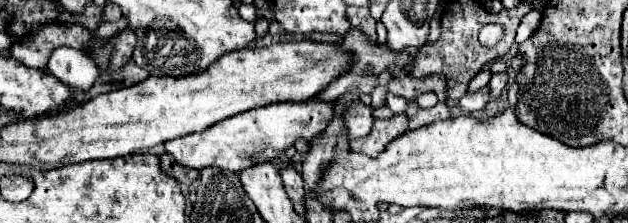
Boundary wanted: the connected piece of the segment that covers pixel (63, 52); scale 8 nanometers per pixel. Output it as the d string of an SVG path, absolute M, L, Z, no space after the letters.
M69 46L53 50L47 66L55 78L79 92L89 92L99 78L95 62L83 50L75 50Z

